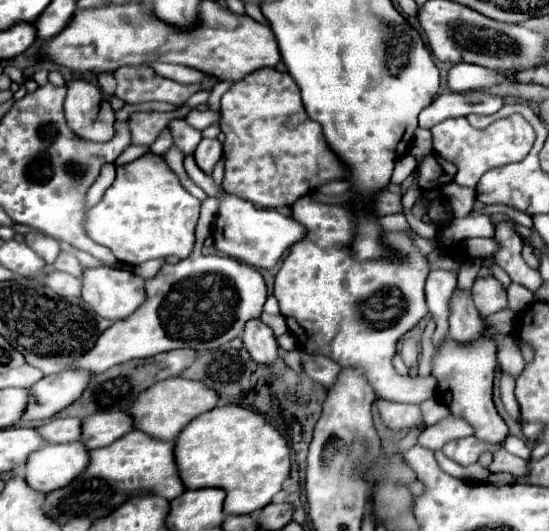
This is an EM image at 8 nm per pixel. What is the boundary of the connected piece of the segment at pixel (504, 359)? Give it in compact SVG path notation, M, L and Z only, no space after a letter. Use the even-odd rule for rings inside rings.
M496 334L494 336L498 344L498 362L503 371L518 377L525 367L522 355L510 334Z

